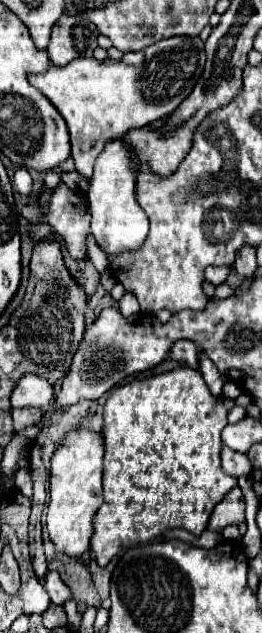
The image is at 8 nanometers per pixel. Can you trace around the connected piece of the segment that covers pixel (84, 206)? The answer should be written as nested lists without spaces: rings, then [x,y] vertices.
[[[60,183],[54,189],[48,209],[42,209],[36,201],[28,201],[22,209],[22,215],[32,223],[44,219],[56,231],[56,235],[66,241],[68,251],[74,259],[86,257],[84,243],[86,235],[90,233],[90,211],[84,193],[70,191],[66,185]]]

